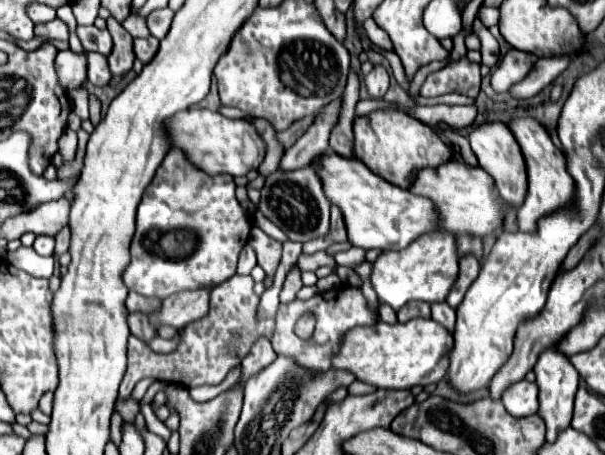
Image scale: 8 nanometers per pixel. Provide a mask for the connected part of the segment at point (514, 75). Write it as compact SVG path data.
M511 49L501 63L491 71L491 87L495 91L507 91L513 83L521 81L533 67L533 63L537 61L535 55L531 53L523 53L517 49Z

